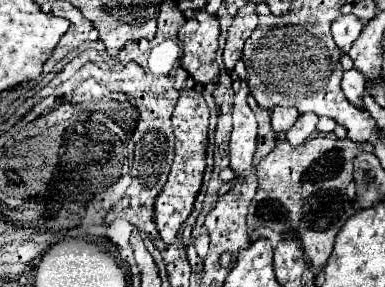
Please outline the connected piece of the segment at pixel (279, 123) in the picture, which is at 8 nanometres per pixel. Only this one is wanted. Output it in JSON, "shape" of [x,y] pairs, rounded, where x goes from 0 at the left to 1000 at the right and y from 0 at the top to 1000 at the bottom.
{"shape":[[[719,369],[704,390],[704,439],[709,439],[714,460],[740,460],[745,439],[766,432],[771,404],[777,404],[771,376],[730,376],[730,369]]]}

